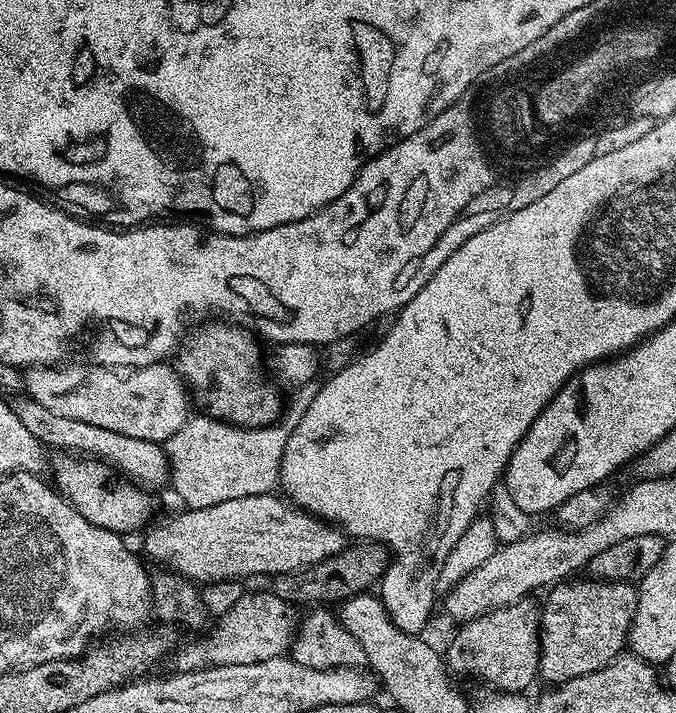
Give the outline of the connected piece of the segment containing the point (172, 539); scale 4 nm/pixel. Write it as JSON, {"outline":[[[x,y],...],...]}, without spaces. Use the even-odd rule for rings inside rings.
{"outline":[[[280,494],[230,498],[214,506],[188,508],[183,511],[176,512],[165,520],[158,521],[157,519],[143,533],[143,536],[145,535],[144,548],[160,563],[157,565],[204,586],[217,580],[243,581],[244,576],[271,578],[283,572],[314,567],[324,559],[338,555],[346,547],[345,533],[337,525],[330,524],[318,516],[311,516],[309,512],[296,507],[291,500]]]}

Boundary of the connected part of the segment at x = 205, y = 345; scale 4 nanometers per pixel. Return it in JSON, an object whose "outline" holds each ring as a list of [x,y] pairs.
{"outline":[[[213,321],[193,327],[174,356],[175,370],[184,381],[195,407],[197,404],[203,415],[237,424],[239,428],[265,428],[277,423],[286,404],[280,401],[281,389],[275,383],[264,381],[264,372],[260,369],[261,341],[241,325]]]}

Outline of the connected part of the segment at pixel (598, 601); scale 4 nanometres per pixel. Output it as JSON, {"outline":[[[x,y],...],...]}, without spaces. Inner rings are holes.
{"outline":[[[569,578],[559,584],[552,585],[547,589],[546,595],[548,596],[542,603],[540,608],[540,671],[538,673],[541,681],[545,680],[545,685],[559,686],[566,683],[572,678],[582,678],[584,674],[594,674],[602,670],[604,666],[610,663],[611,660],[615,660],[617,656],[621,655],[625,651],[628,643],[628,631],[630,626],[634,622],[634,614],[636,613],[636,607],[638,606],[638,598],[636,593],[638,591],[636,584],[621,584],[618,580],[593,580],[591,578]]]}

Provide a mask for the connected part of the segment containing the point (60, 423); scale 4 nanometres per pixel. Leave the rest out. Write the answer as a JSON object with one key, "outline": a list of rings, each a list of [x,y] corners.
{"outline":[[[27,394],[9,395],[7,402],[10,410],[14,410],[14,415],[22,421],[22,426],[26,426],[26,430],[30,430],[30,434],[34,434],[34,438],[38,438],[41,444],[56,448],[54,450],[75,450],[77,453],[105,461],[121,473],[129,472],[124,474],[143,482],[152,490],[157,490],[156,488],[162,487],[163,484],[165,487],[169,483],[168,455],[157,441],[114,434],[114,430],[102,430],[102,426],[90,426],[90,422],[77,422],[75,418],[54,414],[54,410],[46,410],[42,402]]]}

